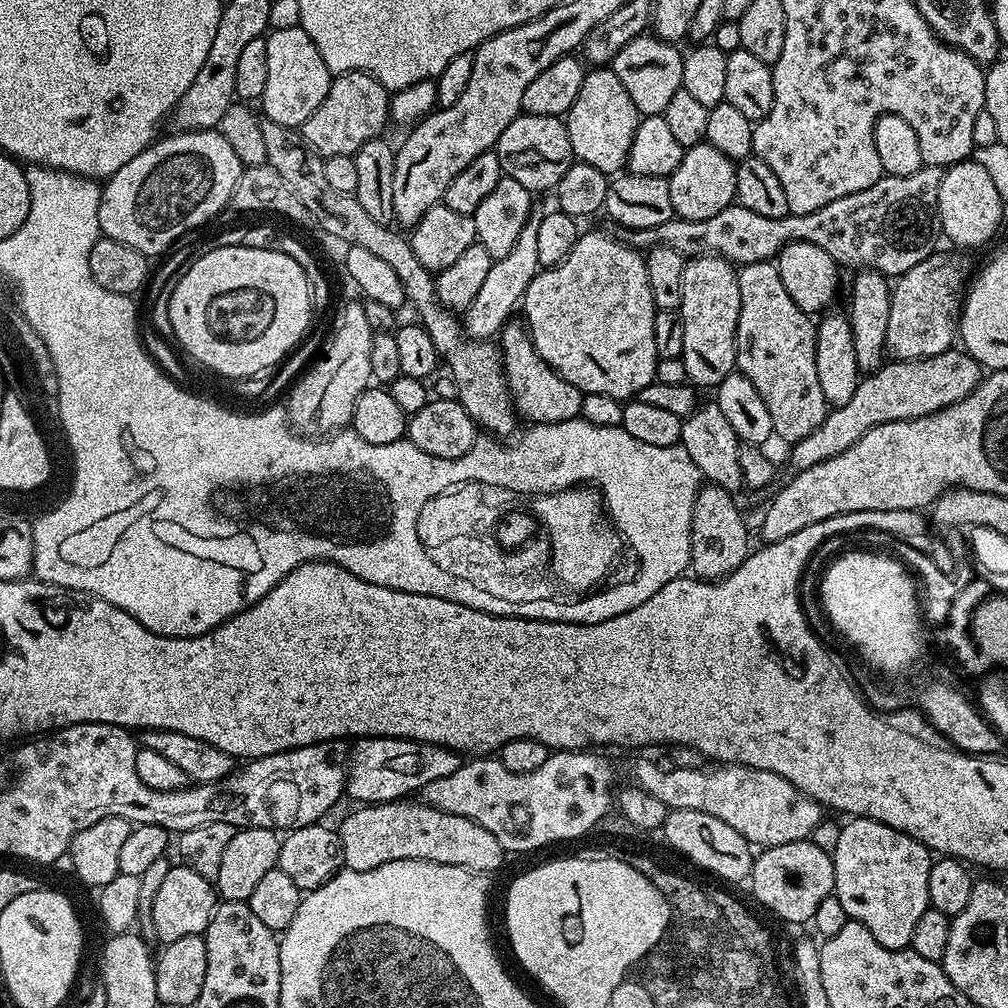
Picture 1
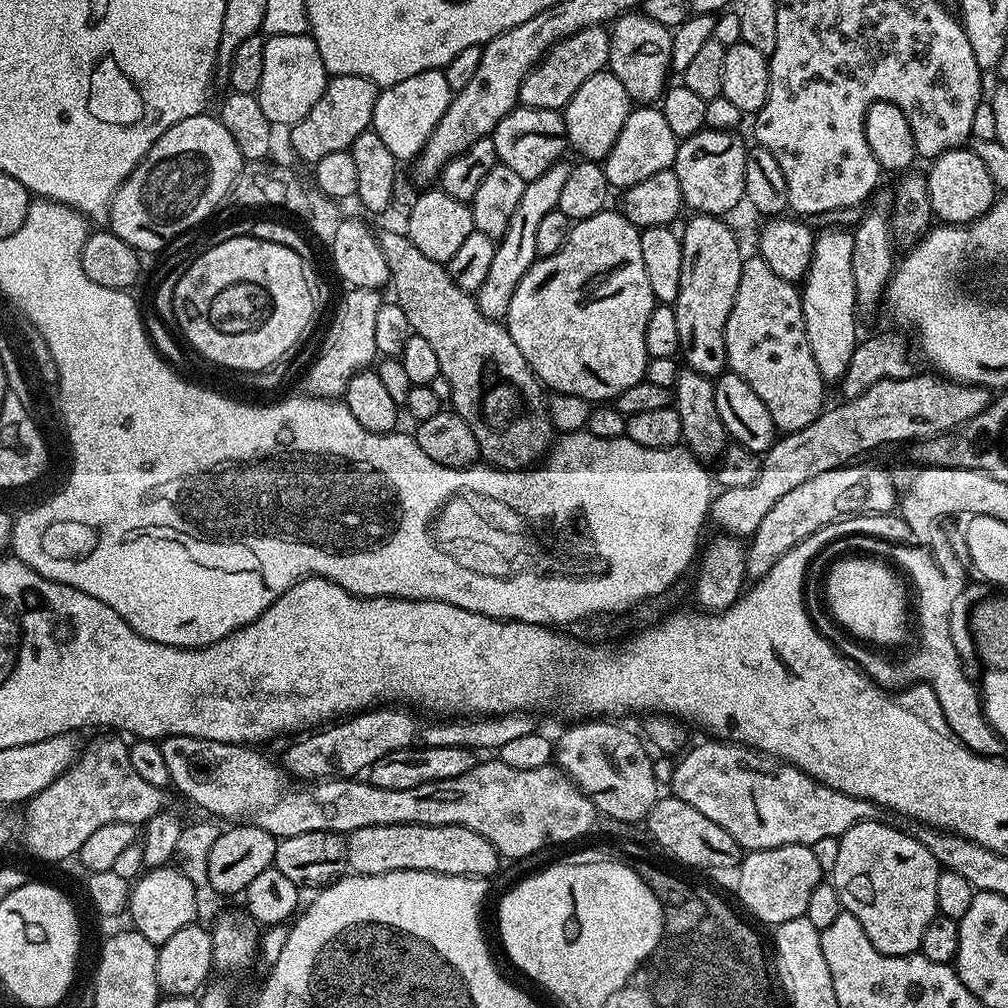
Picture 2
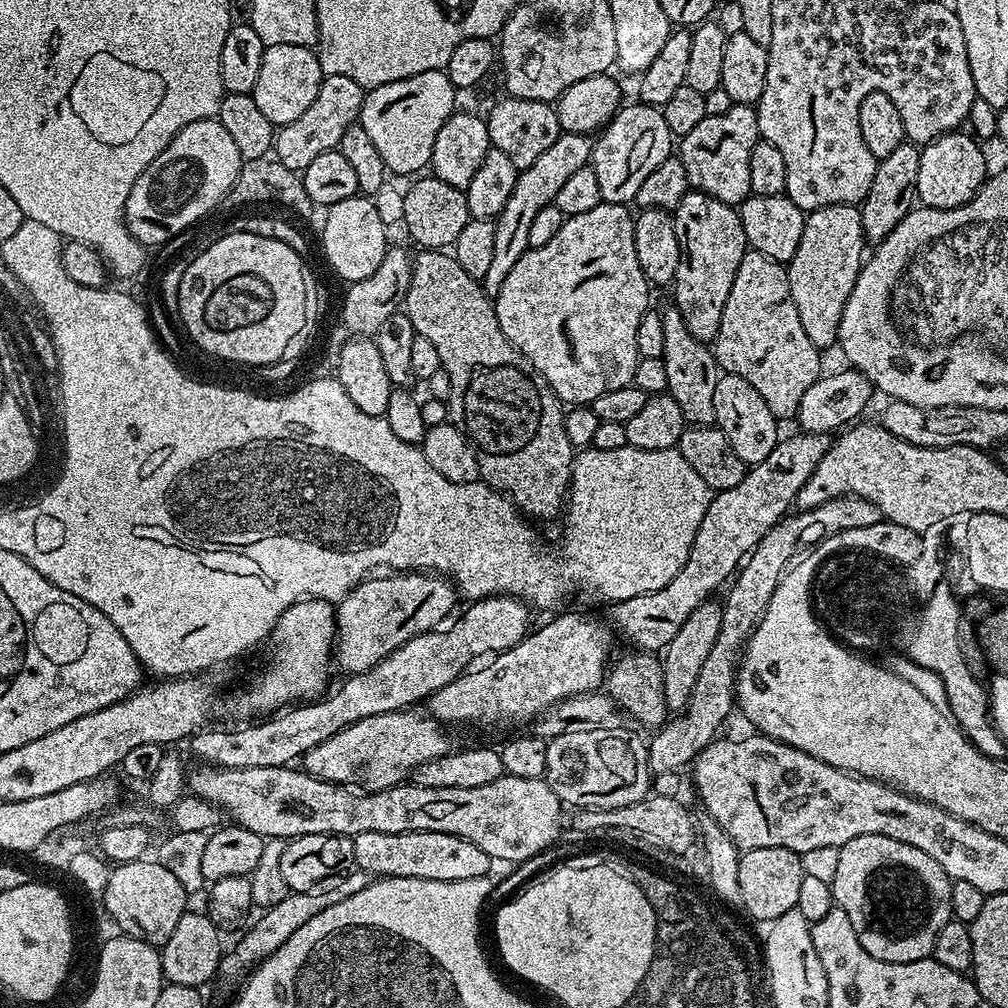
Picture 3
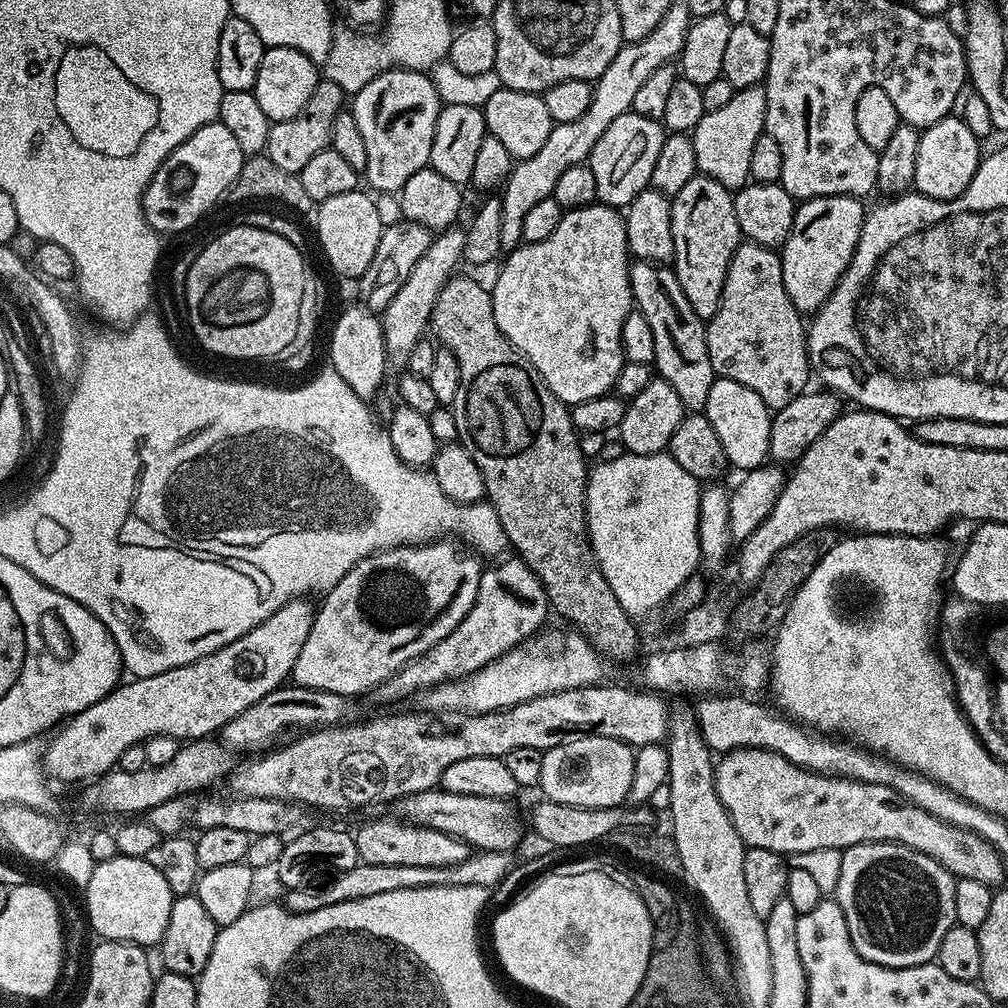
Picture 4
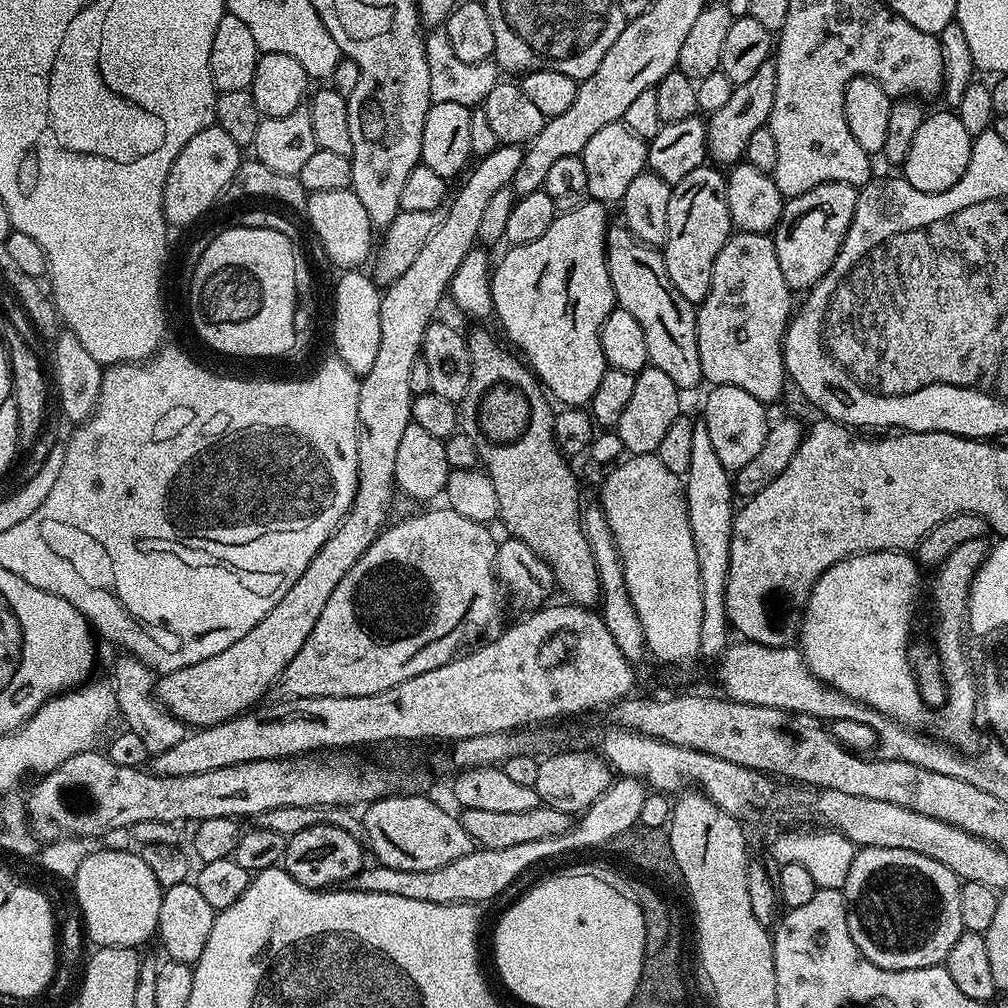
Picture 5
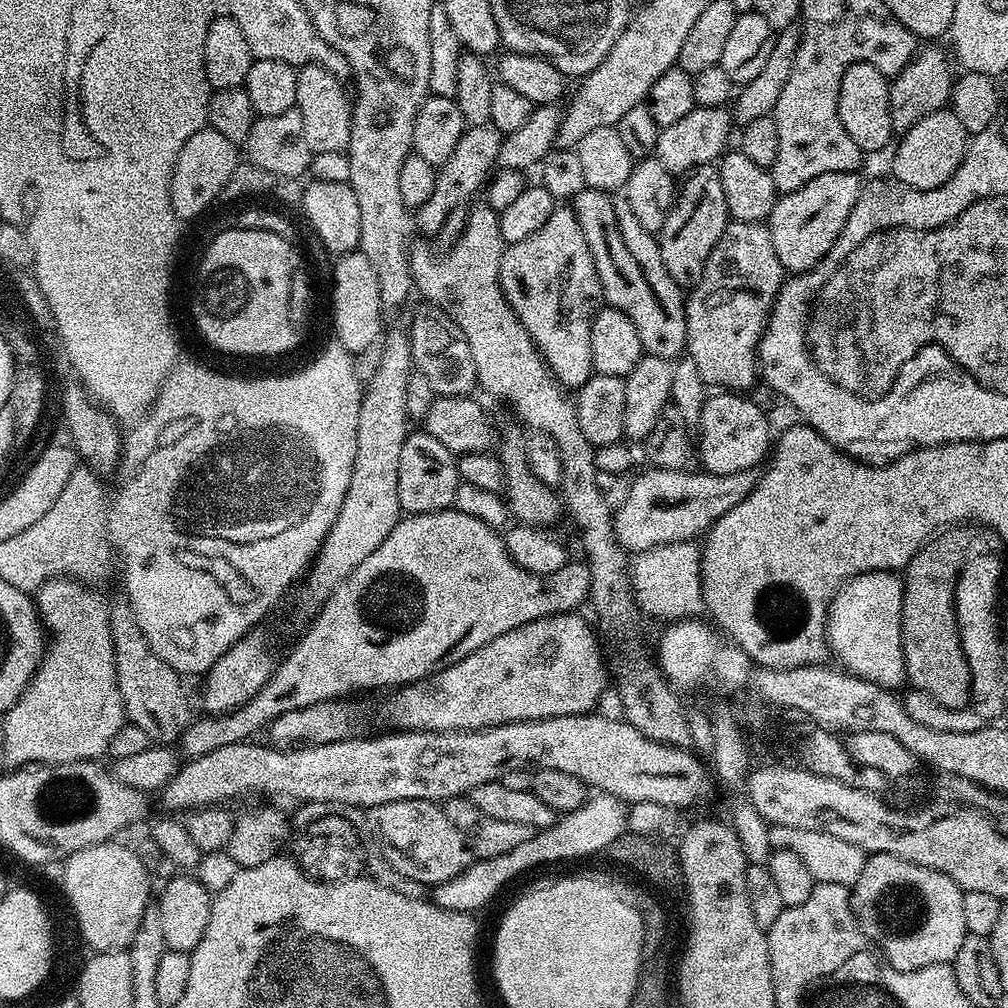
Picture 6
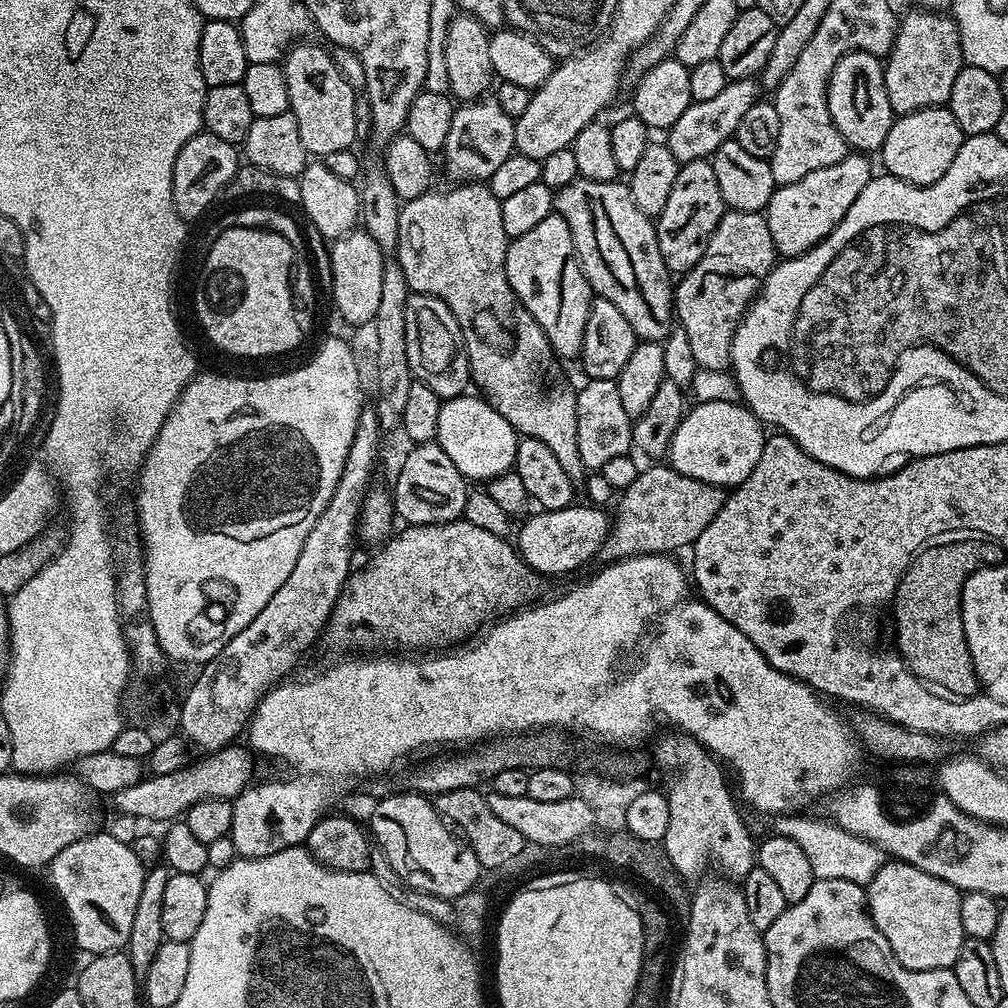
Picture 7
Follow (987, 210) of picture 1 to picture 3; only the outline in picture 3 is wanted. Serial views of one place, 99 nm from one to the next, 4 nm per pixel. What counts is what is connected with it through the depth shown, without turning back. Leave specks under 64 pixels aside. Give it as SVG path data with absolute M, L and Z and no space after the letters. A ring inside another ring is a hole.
M957 130L948 132L945 136L939 136L920 149L920 161L918 162L918 190L916 199L926 208L957 208L976 197L976 191L984 185L990 175L990 167L984 161L984 152L981 145L967 131Z

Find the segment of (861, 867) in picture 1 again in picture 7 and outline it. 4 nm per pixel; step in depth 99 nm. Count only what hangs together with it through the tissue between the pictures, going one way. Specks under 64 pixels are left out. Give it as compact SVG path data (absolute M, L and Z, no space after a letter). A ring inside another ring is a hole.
M895 858L884 863L878 874L874 874L874 878L866 885L868 915L874 926L882 930L882 938L890 942L894 958L898 958L898 962L902 962L902 966L910 970L955 969L958 950L962 950L962 942L966 939L962 930L961 895L960 889L950 886L950 882L934 878L934 874L926 874L926 870L918 870L918 866L903 864Z

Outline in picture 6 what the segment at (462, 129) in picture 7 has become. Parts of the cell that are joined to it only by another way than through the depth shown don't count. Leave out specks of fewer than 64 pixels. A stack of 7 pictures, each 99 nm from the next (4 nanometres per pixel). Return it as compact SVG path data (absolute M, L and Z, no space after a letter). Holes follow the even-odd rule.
M491 123L474 124L465 127L462 138L458 138L458 146L454 146L454 154L446 158L446 162L439 165L434 191L430 198L422 202L422 206L415 209L414 228L420 231L419 235L424 238L435 237L446 222L446 218L456 208L464 208L467 200L476 191L483 189L488 182L493 170L497 167L496 159L500 149L502 133L497 128L492 127Z

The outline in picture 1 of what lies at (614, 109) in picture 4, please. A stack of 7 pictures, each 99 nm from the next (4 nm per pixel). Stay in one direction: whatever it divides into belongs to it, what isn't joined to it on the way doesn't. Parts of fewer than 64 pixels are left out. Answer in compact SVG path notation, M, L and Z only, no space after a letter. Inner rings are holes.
M529 215L527 222L522 226L522 234L518 234L518 242L514 245L514 250L506 254L506 258L498 258L492 261L490 275L482 282L478 294L474 294L474 302L465 308L462 313L462 327L473 340L491 341L499 337L501 329L513 317L512 311L521 307L526 286L541 271L538 262L538 222L540 216Z

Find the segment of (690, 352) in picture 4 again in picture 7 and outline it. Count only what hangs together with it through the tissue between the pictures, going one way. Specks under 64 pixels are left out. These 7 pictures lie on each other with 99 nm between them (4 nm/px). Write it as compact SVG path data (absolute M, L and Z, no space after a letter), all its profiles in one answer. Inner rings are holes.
M577 178L570 182L570 186L555 189L554 212L564 219L566 226L570 226L576 257L580 259L584 277L587 278L593 293L599 299L610 302L626 317L626 322L630 322L630 330L634 330L637 341L663 342L668 336L668 331L674 326L674 280L662 258L662 250L658 250L653 217L638 210L627 183Z

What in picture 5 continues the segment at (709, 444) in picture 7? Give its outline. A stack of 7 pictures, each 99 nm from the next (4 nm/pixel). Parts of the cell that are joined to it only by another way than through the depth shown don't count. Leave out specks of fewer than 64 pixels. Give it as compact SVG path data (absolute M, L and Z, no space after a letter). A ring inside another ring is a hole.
M718 384L711 389L712 393L704 400L704 416L702 422L706 430L710 430L710 443L722 461L722 466L735 470L746 466L750 458L758 458L758 450L762 450L762 442L766 442L766 434L770 427L770 419L766 406L754 394L746 394L746 390L738 390L738 386Z

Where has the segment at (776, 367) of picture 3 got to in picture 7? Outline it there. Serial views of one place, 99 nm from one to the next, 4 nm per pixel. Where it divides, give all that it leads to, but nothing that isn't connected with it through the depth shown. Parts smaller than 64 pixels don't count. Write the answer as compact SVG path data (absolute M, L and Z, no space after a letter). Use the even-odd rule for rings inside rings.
M725 211L718 222L714 234L710 234L710 242L706 242L706 250L696 265L679 277L674 288L674 316L678 326L686 330L686 338L690 341L690 351L694 354L697 369L708 372L727 373L732 367L732 339L748 311L765 278L772 273L778 263L778 253L774 246L774 238L770 238L770 226L764 212Z

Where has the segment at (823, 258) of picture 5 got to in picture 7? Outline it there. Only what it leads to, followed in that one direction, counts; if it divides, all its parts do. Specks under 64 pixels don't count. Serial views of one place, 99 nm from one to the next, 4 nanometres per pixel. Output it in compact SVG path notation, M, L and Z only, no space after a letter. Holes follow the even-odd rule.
M849 154L842 162L834 162L834 166L825 166L822 170L814 170L814 174L806 174L806 178L798 178L798 182L790 182L777 187L770 198L766 215L770 226L770 238L774 238L774 246L781 257L800 256L810 250L818 242L830 235L834 226L846 218L846 210L854 206L854 198L866 190L866 186L874 175L874 169L867 155Z

